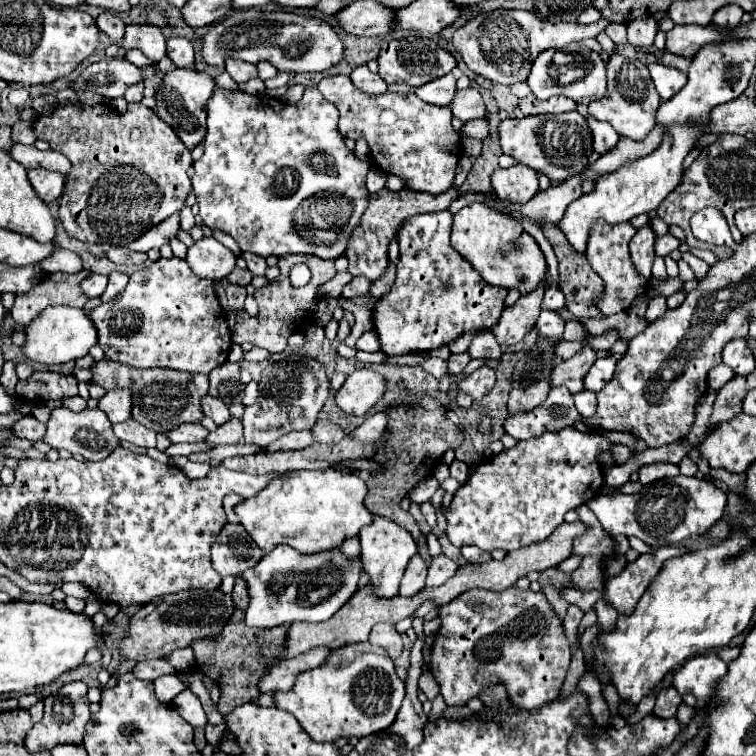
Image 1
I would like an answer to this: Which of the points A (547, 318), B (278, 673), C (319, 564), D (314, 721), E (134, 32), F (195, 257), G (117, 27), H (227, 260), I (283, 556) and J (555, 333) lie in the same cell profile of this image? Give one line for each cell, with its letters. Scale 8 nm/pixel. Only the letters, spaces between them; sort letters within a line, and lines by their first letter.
A J
B
C I
D
E
F H
G

